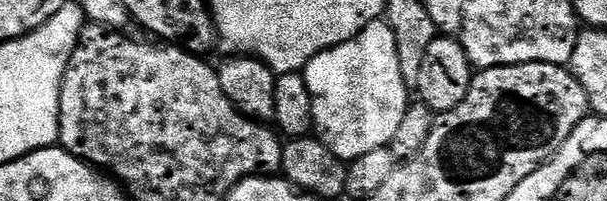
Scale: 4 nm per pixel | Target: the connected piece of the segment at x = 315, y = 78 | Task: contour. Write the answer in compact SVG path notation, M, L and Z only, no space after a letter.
M386 20L369 23L353 39L341 43L332 49L321 51L302 72L313 95L314 132L320 141L333 151L342 161L351 162L368 151L377 151L377 147L390 146L393 134L405 115L409 104L409 90L405 79L401 79L401 63L397 63L397 43Z

